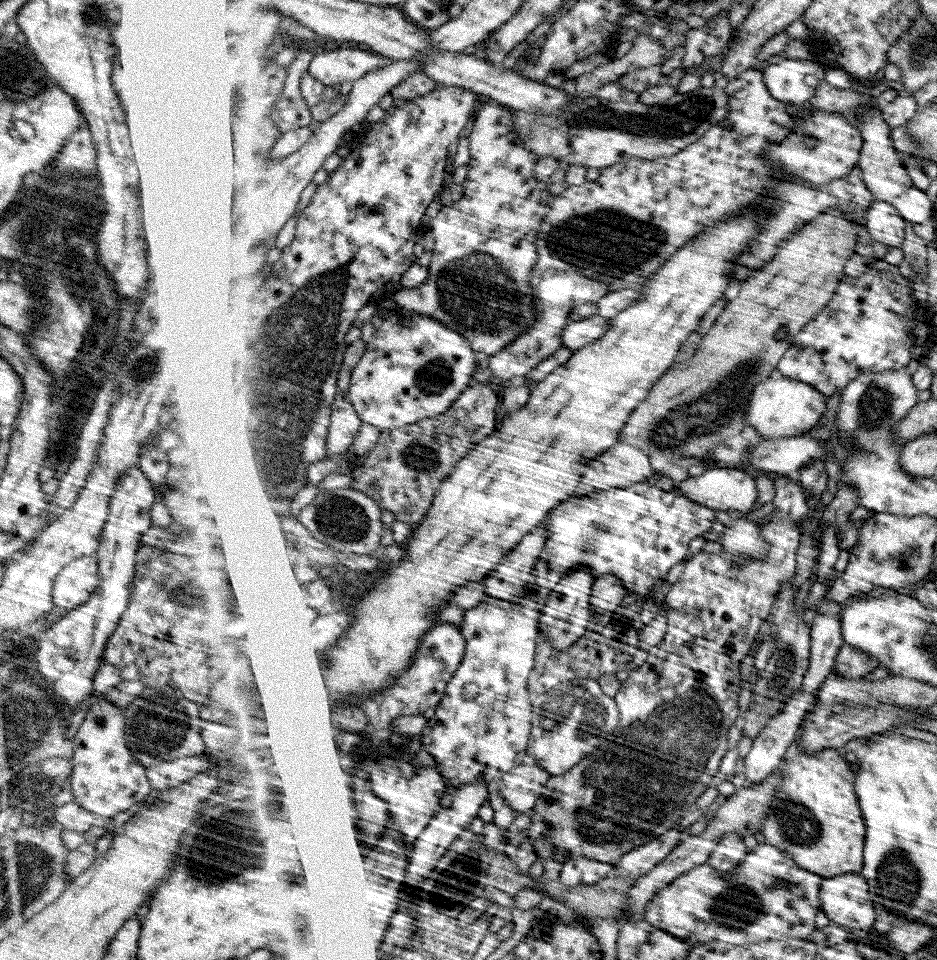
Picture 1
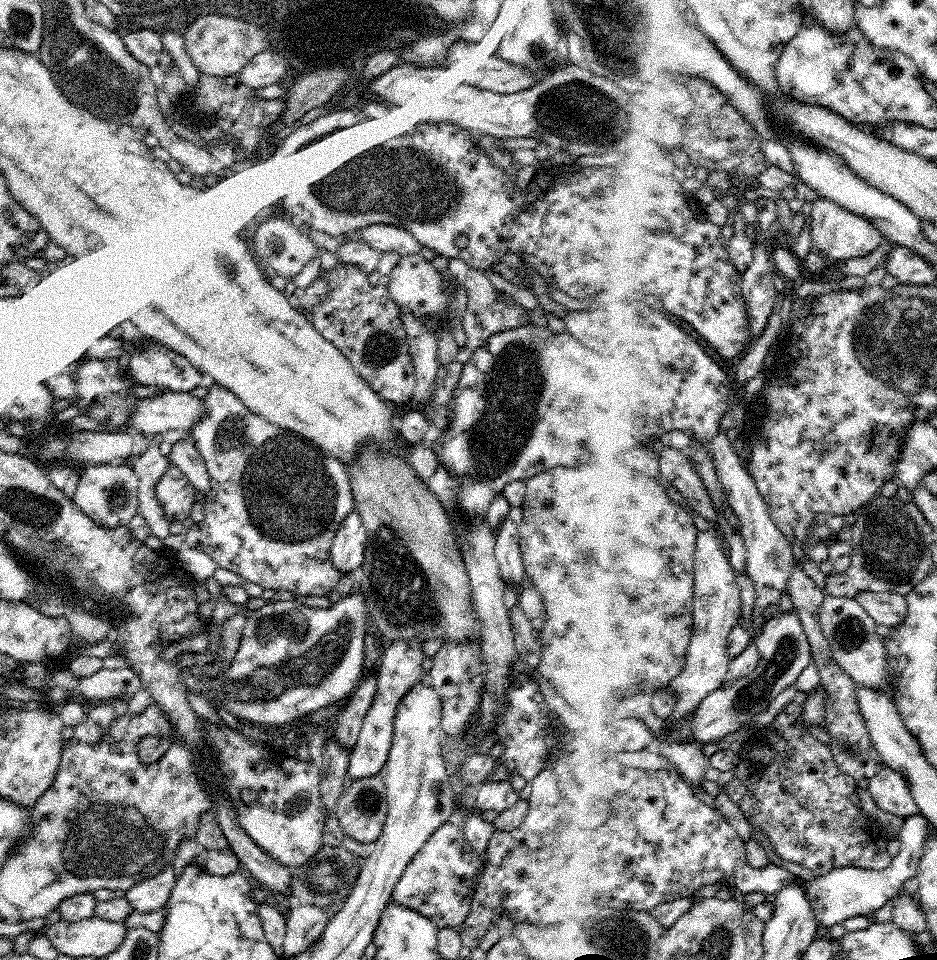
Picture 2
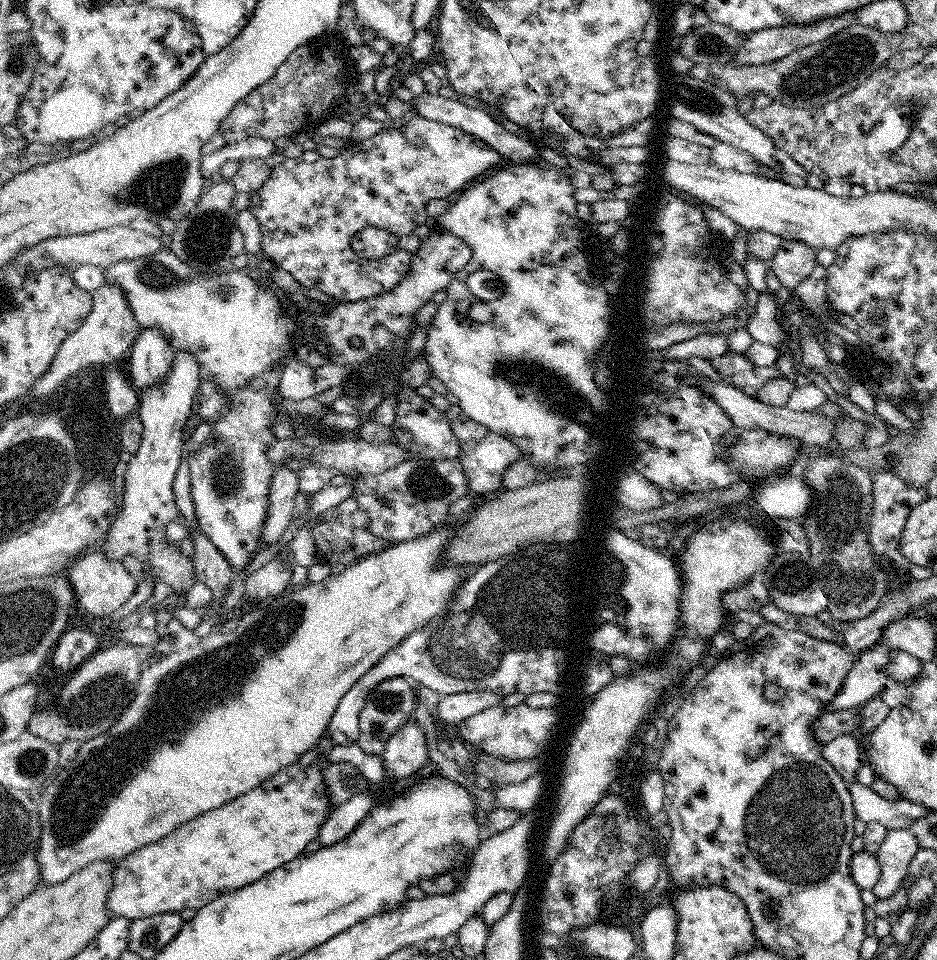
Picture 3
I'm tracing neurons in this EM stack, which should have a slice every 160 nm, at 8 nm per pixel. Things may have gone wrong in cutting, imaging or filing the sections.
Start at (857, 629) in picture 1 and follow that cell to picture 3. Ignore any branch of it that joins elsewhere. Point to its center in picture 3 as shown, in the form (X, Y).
(929, 762)

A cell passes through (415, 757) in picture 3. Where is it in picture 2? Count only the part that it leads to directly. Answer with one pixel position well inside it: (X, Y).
(155, 416)

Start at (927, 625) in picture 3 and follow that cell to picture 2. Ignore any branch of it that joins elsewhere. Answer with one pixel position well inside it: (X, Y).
(304, 925)

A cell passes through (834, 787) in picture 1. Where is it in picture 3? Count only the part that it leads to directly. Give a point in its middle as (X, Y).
(714, 927)

